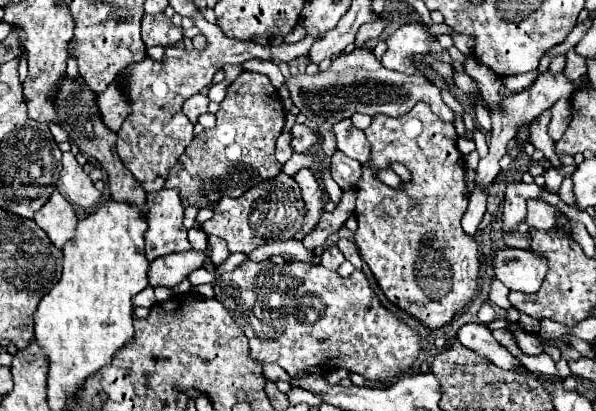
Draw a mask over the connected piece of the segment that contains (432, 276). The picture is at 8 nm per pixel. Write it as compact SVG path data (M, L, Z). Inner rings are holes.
M415 104L411 112L401 118L373 116L371 126L365 130L371 144L369 168L363 166L363 176L357 184L357 208L355 216L359 228L355 232L355 244L361 258L373 272L385 298L397 308L417 318L429 330L445 328L453 316L467 306L479 290L479 254L473 236L467 236L461 228L461 216L467 210L465 192L465 162L457 150L457 132L453 124L445 124L435 116L429 104ZM391 162L399 162L409 168L413 182L403 184L401 190L393 190L381 184L373 174L389 168Z

